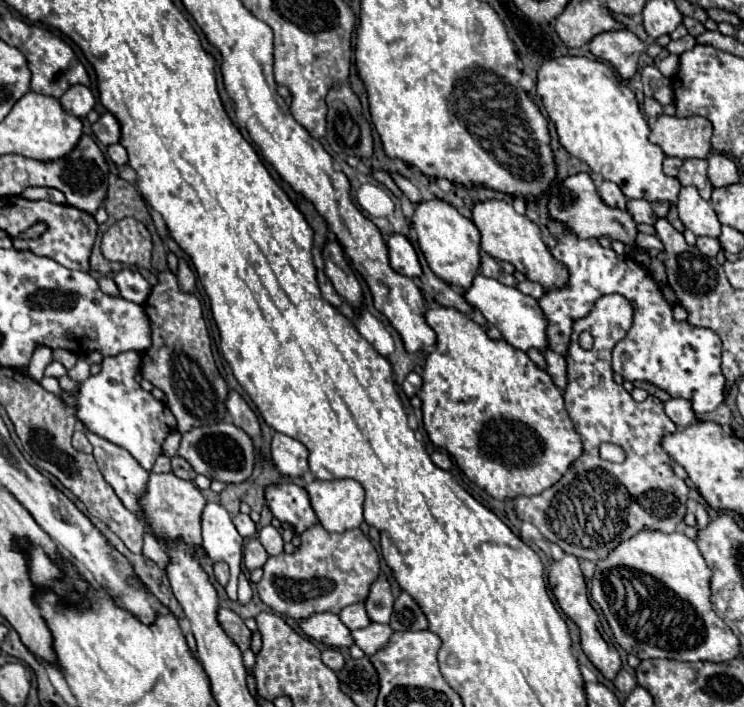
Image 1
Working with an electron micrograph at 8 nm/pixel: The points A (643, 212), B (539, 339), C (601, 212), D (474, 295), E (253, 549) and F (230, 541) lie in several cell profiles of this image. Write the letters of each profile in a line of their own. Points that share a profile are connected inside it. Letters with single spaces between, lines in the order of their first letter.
A
B D
C
E
F

